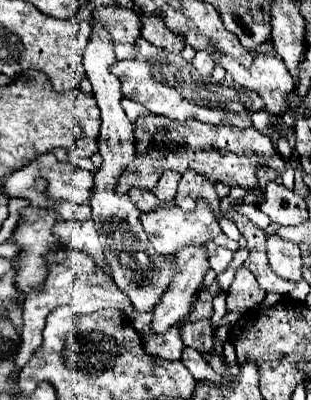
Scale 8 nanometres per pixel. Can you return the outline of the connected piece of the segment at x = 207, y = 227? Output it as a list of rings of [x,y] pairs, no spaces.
[[[198,202],[194,212],[184,212],[178,206],[174,206],[174,208],[158,206],[158,208],[150,210],[150,212],[146,212],[140,218],[140,222],[142,222],[144,232],[148,234],[150,242],[154,244],[154,248],[160,254],[176,254],[180,248],[188,248],[190,244],[206,244],[206,242],[214,240],[222,232],[220,226],[218,226],[218,220],[214,218],[212,210],[204,202]]]

